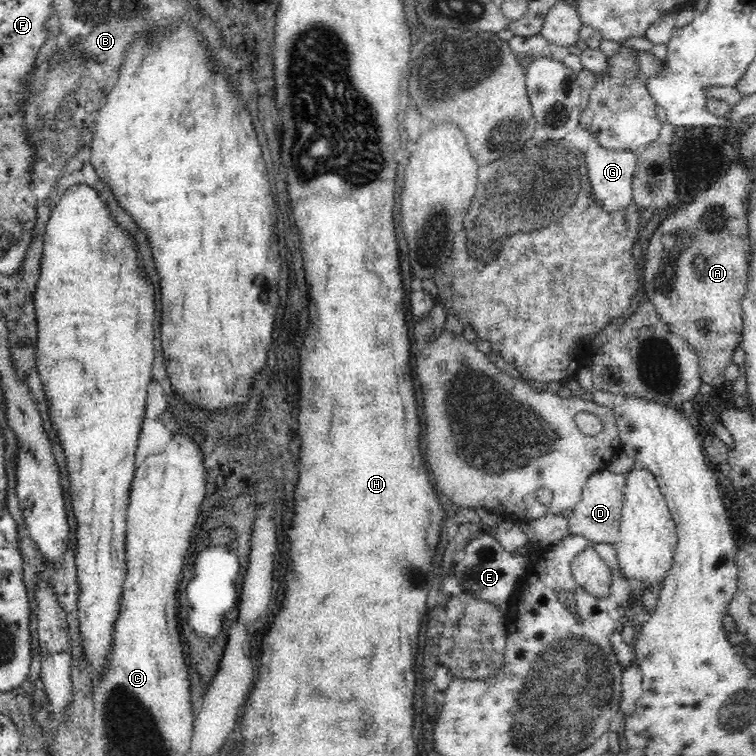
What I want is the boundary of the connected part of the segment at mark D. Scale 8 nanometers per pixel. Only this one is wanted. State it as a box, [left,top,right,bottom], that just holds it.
[569,468,626,544]

